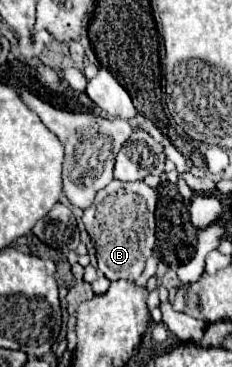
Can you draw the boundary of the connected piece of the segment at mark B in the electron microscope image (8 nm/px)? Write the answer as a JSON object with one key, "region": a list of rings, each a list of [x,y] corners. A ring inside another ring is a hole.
{"region":[[[113,179],[103,191],[97,193],[93,205],[85,209],[83,223],[97,251],[99,271],[109,281],[135,281],[141,275],[145,259],[155,247],[155,205],[157,193],[143,181],[123,183]]]}

